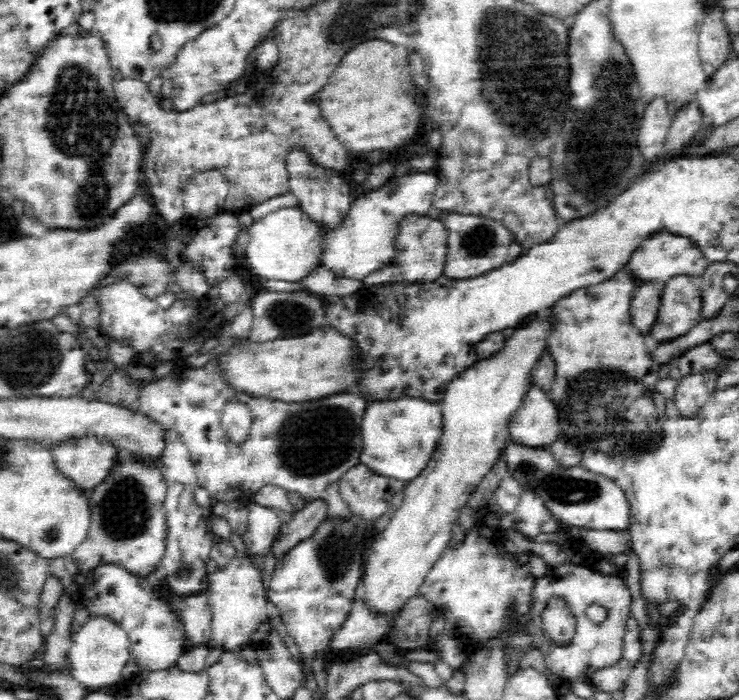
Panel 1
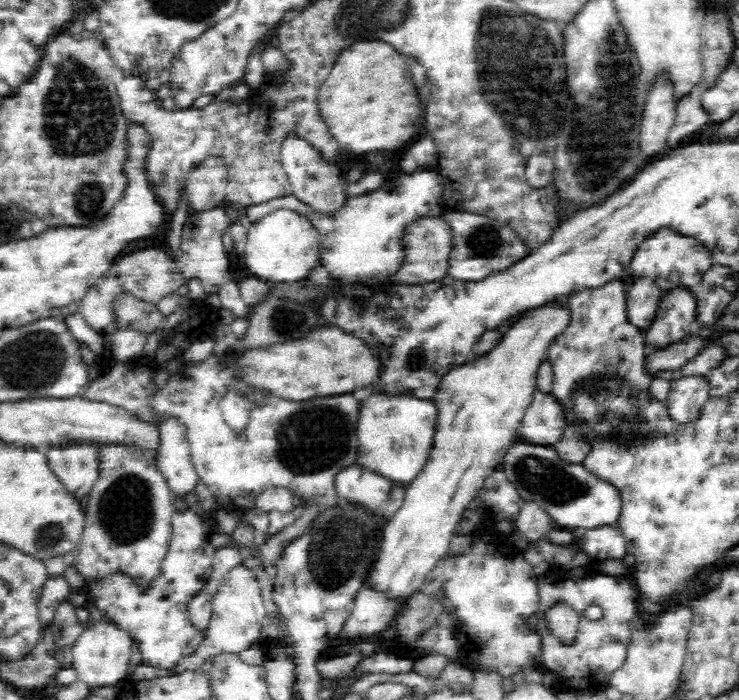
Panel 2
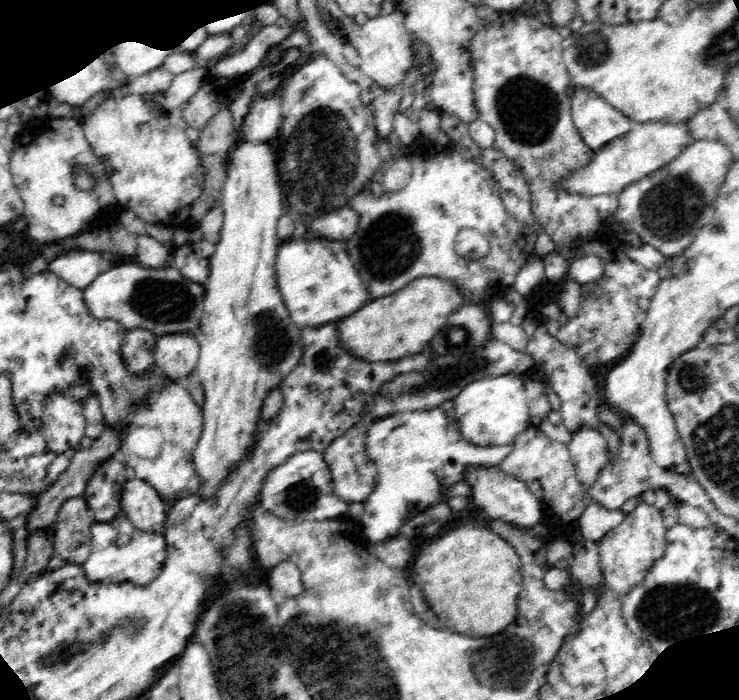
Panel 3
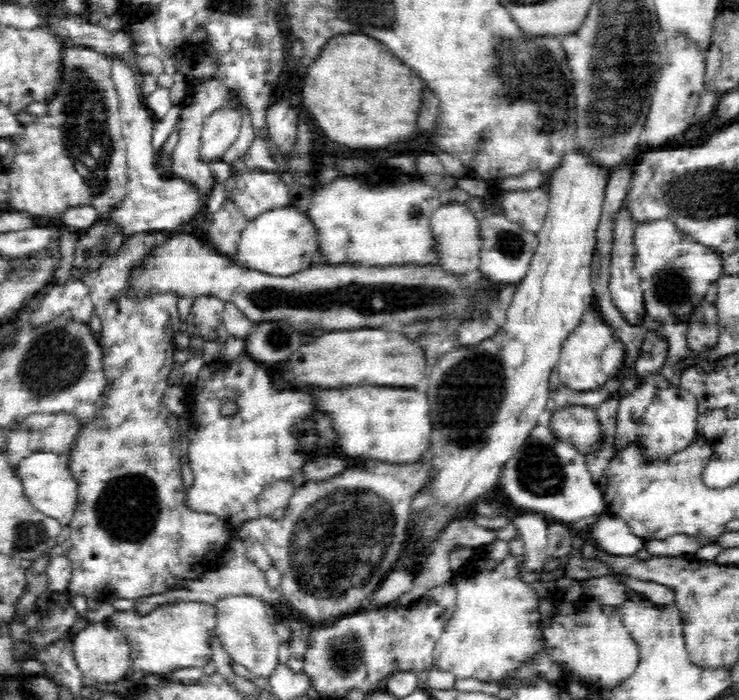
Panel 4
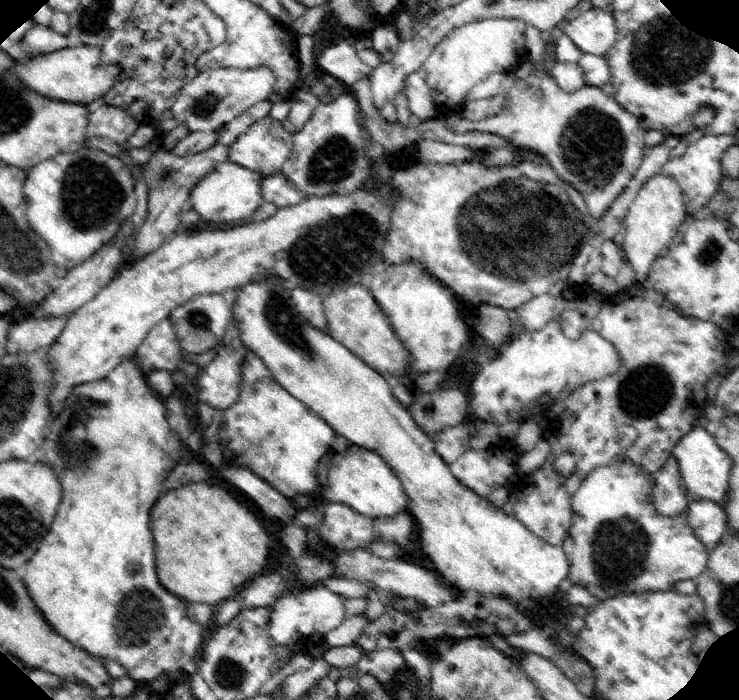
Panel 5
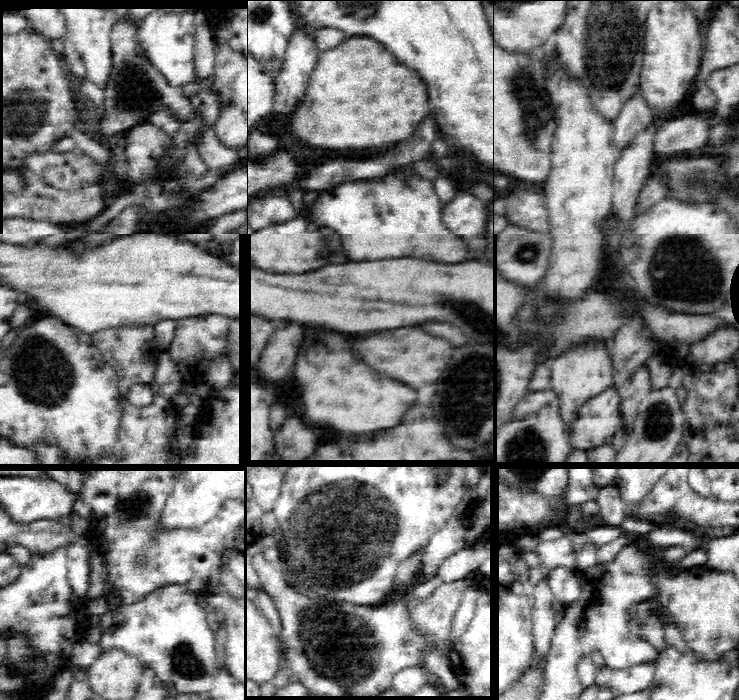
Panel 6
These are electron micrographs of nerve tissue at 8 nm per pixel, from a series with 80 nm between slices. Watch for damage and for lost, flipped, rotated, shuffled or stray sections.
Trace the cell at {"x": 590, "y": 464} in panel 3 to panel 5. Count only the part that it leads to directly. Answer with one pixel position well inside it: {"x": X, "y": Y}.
{"x": 299, "y": 622}

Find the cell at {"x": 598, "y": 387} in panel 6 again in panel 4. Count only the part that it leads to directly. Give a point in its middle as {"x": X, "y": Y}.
{"x": 593, "y": 353}

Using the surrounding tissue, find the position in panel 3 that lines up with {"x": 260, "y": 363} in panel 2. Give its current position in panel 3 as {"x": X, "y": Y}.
{"x": 465, "y": 295}

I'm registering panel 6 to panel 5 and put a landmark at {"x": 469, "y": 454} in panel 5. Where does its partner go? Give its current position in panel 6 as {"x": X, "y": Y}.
{"x": 218, "y": 338}

